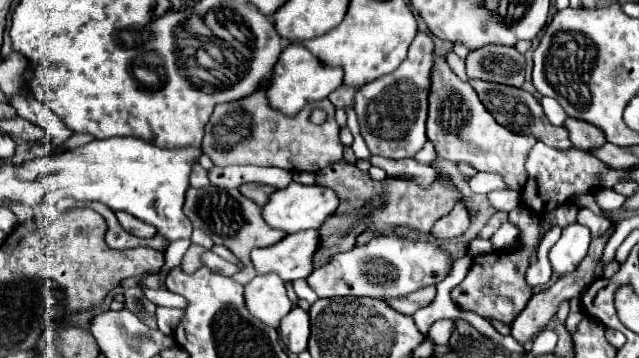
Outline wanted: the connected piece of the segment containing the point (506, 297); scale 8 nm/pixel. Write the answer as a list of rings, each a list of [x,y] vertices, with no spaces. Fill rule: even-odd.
[[[524,205],[516,207],[508,213],[508,221],[518,227],[518,247],[510,251],[494,251],[486,255],[476,255],[472,259],[472,267],[464,281],[452,289],[452,301],[462,311],[478,313],[484,319],[496,319],[504,325],[512,325],[512,321],[518,317],[518,313],[526,307],[528,299],[532,297],[530,285],[526,285],[526,267],[530,263],[532,253],[536,251],[536,245],[540,243],[540,227],[538,227],[538,215]]]

